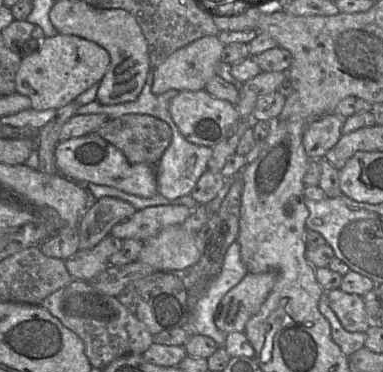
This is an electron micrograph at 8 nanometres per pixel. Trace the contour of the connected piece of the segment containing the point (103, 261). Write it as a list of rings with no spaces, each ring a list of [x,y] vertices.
[[[108,234],[94,248],[79,250],[65,260],[71,277],[76,280],[89,281],[109,266],[109,257],[122,247],[122,240]]]

